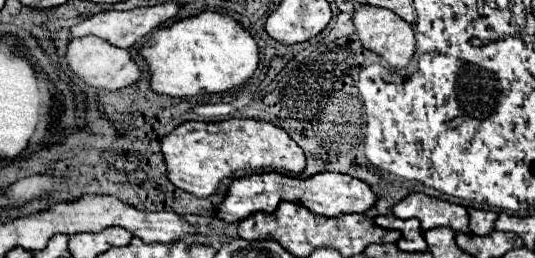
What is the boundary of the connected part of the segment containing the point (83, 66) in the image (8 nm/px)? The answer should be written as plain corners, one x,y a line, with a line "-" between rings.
81,37
81,39
73,39
67,45
67,53
65,53
65,61
69,65
69,69
87,85
97,87
97,89
105,89
105,91
115,91
115,89
123,89
131,83
135,83
141,77
139,67
133,63
133,59
129,59
129,53
125,49
117,49
105,41
101,41
99,37

